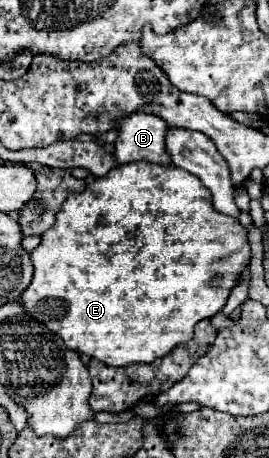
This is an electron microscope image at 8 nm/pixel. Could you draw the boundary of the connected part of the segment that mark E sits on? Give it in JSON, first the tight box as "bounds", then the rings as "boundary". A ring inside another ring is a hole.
{"bounds":[20,162,252,366],"boundary":[[[150,162],[118,164],[106,176],[90,182],[84,192],[68,194],[62,208],[56,212],[54,226],[48,232],[42,234],[42,242],[32,252],[34,278],[32,278],[32,284],[22,294],[20,302],[24,304],[28,314],[32,314],[38,322],[48,326],[52,332],[56,332],[68,348],[72,348],[80,354],[88,354],[92,358],[108,362],[108,366],[128,366],[128,364],[134,364],[134,362],[152,364],[156,358],[166,356],[178,344],[188,342],[194,334],[194,326],[200,320],[212,318],[214,314],[218,314],[224,308],[232,288],[238,284],[242,272],[250,264],[250,258],[252,258],[252,252],[250,252],[246,228],[236,218],[224,216],[224,214],[214,210],[210,190],[204,188],[202,182],[196,176],[188,174],[186,170],[182,170],[178,166],[156,166],[156,164],[150,164]],[[214,278],[220,280],[218,286],[212,284]]]}

